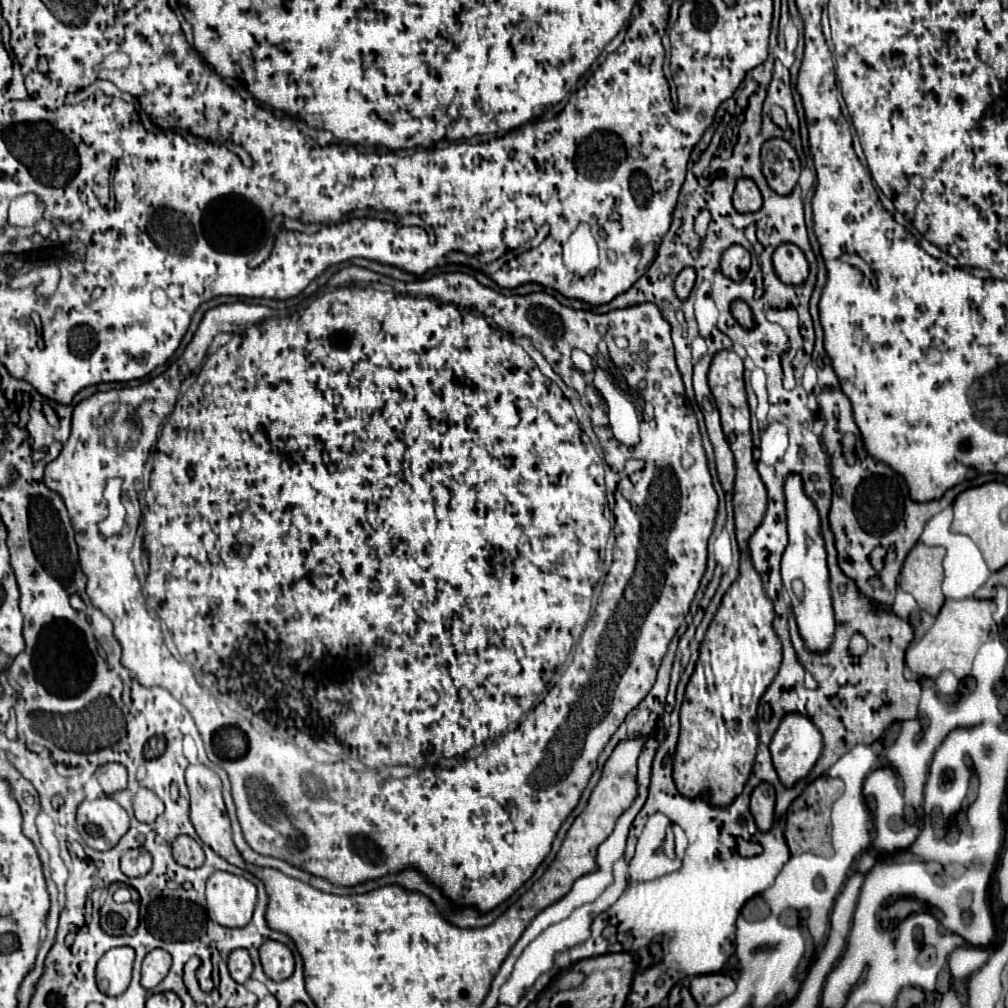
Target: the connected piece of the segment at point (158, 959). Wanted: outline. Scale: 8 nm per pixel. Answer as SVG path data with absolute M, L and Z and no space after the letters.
M160 948L148 952L142 962L142 986L148 990L156 988L166 978L170 966L172 966L172 958L168 956L168 952Z

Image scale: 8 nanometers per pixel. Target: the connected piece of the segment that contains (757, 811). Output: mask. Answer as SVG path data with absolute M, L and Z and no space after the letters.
M766 782L758 784L752 792L750 800L750 812L756 820L756 826L760 832L768 832L774 822L774 788Z

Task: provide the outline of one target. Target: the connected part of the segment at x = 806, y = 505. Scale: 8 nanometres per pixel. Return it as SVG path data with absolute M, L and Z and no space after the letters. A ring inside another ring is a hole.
M790 474L784 486L786 492L786 510L788 510L788 546L782 556L782 584L788 590L798 632L804 640L806 648L810 652L822 654L830 648L834 640L834 612L832 612L832 598L830 598L830 580L828 580L828 568L826 568L826 550L824 540L820 536L820 516L814 506L814 502L804 494L802 490L802 478L796 474ZM794 580L804 582L804 598L798 600L792 592Z

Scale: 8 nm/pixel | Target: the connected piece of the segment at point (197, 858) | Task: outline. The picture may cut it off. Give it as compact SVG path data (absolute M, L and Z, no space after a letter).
M178 836L172 842L174 860L186 868L200 868L204 864L204 850L190 836Z

